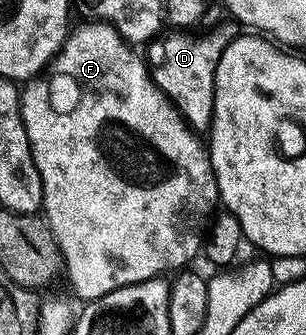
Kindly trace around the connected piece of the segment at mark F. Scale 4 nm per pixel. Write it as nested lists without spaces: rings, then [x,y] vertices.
[[[95,23],[80,24],[77,28],[75,25],[56,57],[49,61],[47,68],[39,76],[33,76],[23,85],[20,94],[22,122],[26,126],[26,138],[30,138],[28,152],[34,154],[34,166],[38,166],[38,176],[42,178],[42,216],[47,220],[48,229],[60,248],[62,268],[66,276],[68,272],[68,284],[80,302],[97,300],[122,286],[154,280],[168,274],[164,272],[175,273],[177,270],[187,269],[191,265],[188,263],[196,255],[201,255],[206,229],[217,211],[220,199],[205,141],[192,131],[192,125],[184,120],[182,113],[174,107],[170,98],[166,98],[166,94],[162,94],[162,90],[148,75],[145,57],[136,53],[139,51],[121,36],[113,24]]]

